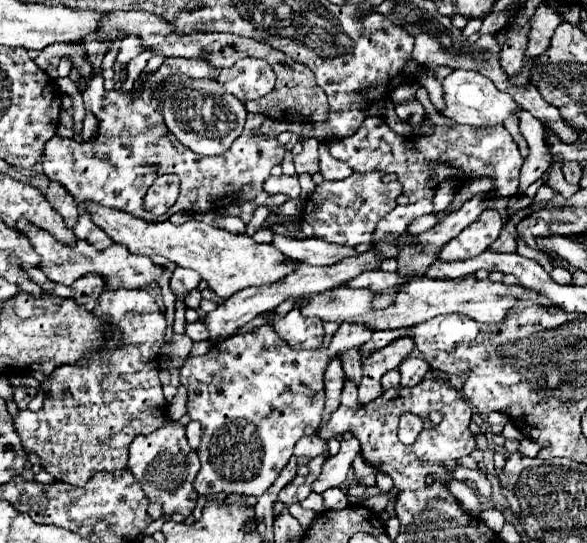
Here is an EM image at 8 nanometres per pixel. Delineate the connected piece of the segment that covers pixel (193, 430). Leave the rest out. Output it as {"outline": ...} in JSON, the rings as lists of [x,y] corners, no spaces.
{"outline":[[[191,421],[187,425],[187,439],[189,439],[191,449],[197,449],[199,447],[199,441],[201,441],[201,425],[197,421]]]}

